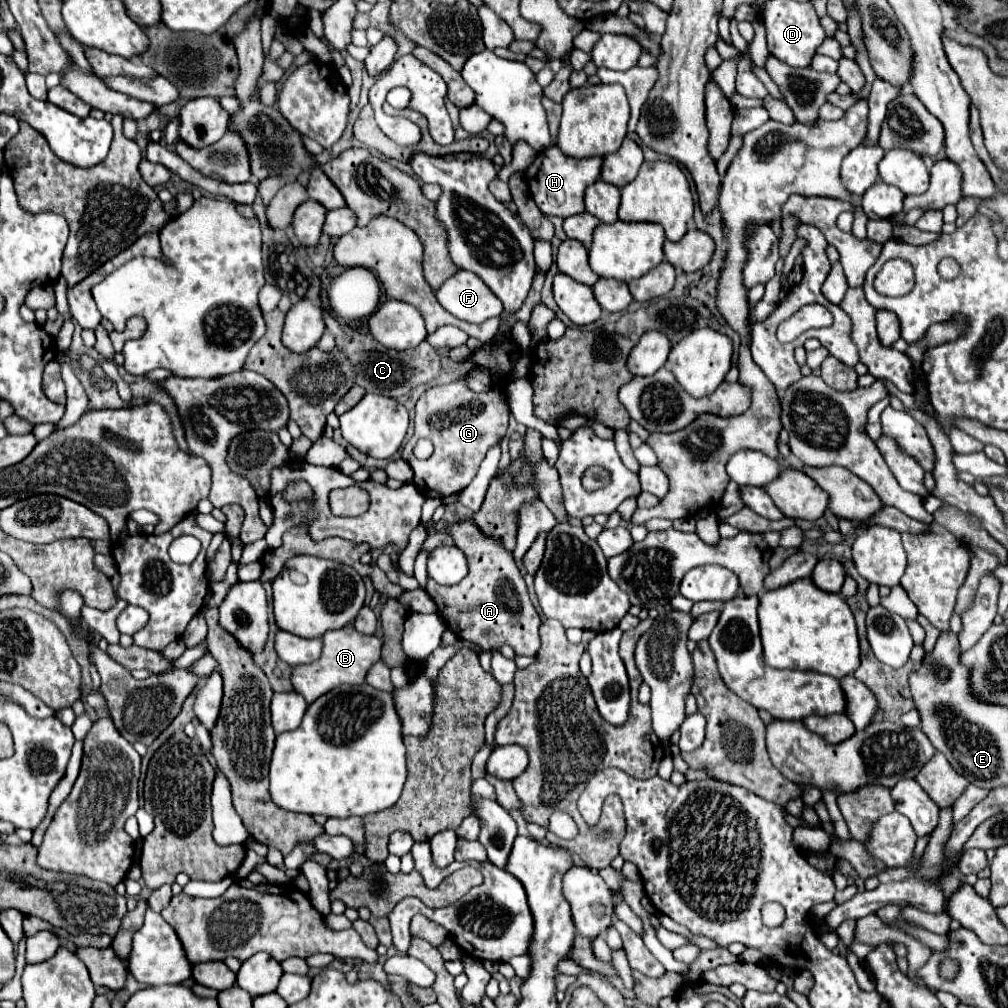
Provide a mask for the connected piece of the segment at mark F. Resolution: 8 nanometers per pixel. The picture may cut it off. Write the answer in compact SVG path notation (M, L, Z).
M466 270L448 278L436 292L436 298L444 310L472 324L482 324L502 314L502 302L496 294L476 274Z

